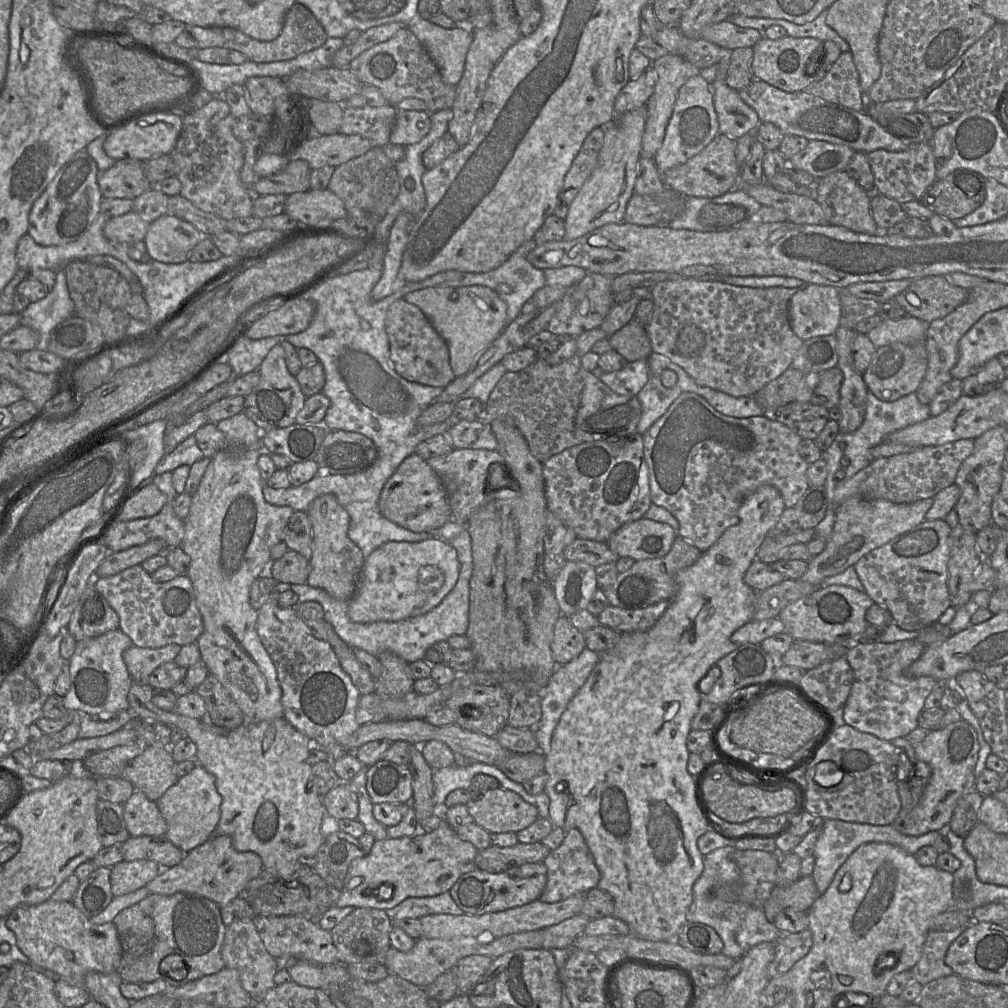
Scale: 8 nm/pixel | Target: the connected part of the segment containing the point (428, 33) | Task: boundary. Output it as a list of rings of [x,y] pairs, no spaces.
[[[418,14],[407,25],[437,65],[443,81],[456,86],[463,75],[466,55],[473,40],[472,29],[467,24],[446,29],[421,19]]]

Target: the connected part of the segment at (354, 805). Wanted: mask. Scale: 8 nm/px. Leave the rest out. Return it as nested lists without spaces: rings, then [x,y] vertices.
[[[343,781],[322,797],[329,815],[336,819],[355,820],[358,817],[359,803],[349,781]]]

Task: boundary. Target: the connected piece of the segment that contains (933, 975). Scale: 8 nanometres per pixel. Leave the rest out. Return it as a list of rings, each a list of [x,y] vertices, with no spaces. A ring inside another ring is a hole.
[[[958,927],[950,931],[931,929],[926,937],[922,955],[911,969],[915,979],[925,985],[935,979],[955,974],[945,963],[945,956],[951,943],[967,928]]]

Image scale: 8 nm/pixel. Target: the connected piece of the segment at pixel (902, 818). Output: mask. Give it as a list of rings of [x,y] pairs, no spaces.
[[[967,721],[957,722],[928,731],[925,738],[914,746],[917,758],[931,768],[927,788],[912,809],[901,809],[894,821],[894,827],[902,834],[920,836],[931,831],[939,831],[948,825],[958,800],[970,791],[976,790],[975,766],[979,754],[977,733]]]

